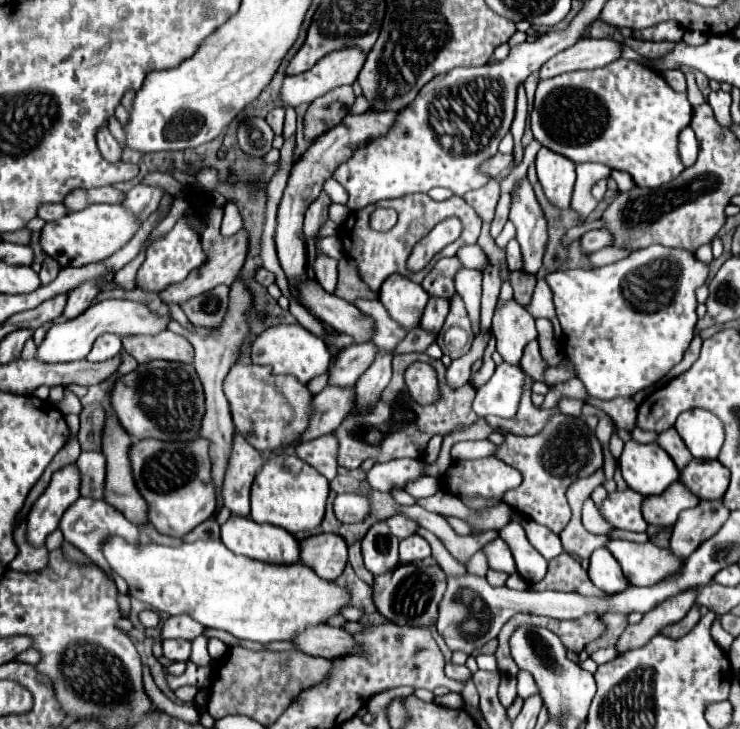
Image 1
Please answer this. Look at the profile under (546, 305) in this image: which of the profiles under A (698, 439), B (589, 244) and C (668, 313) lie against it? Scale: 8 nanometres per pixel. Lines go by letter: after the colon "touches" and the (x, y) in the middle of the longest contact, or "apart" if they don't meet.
A: apart
B: apart
C: touches (553, 297)

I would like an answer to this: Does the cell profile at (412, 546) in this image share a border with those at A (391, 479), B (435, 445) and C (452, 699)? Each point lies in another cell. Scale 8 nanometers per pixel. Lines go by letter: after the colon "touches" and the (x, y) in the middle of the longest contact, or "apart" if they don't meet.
A: apart
B: apart
C: apart

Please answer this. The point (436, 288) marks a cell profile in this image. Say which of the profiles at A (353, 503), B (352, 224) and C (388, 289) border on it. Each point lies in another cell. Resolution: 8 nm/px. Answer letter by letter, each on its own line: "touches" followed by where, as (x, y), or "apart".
A: apart
B: touches (434, 265)
C: touches (424, 289)

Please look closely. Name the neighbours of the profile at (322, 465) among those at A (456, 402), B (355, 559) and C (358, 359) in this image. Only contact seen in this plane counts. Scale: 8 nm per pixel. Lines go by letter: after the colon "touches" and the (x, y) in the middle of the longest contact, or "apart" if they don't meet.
A: touches (337, 448)
B: apart
C: apart

